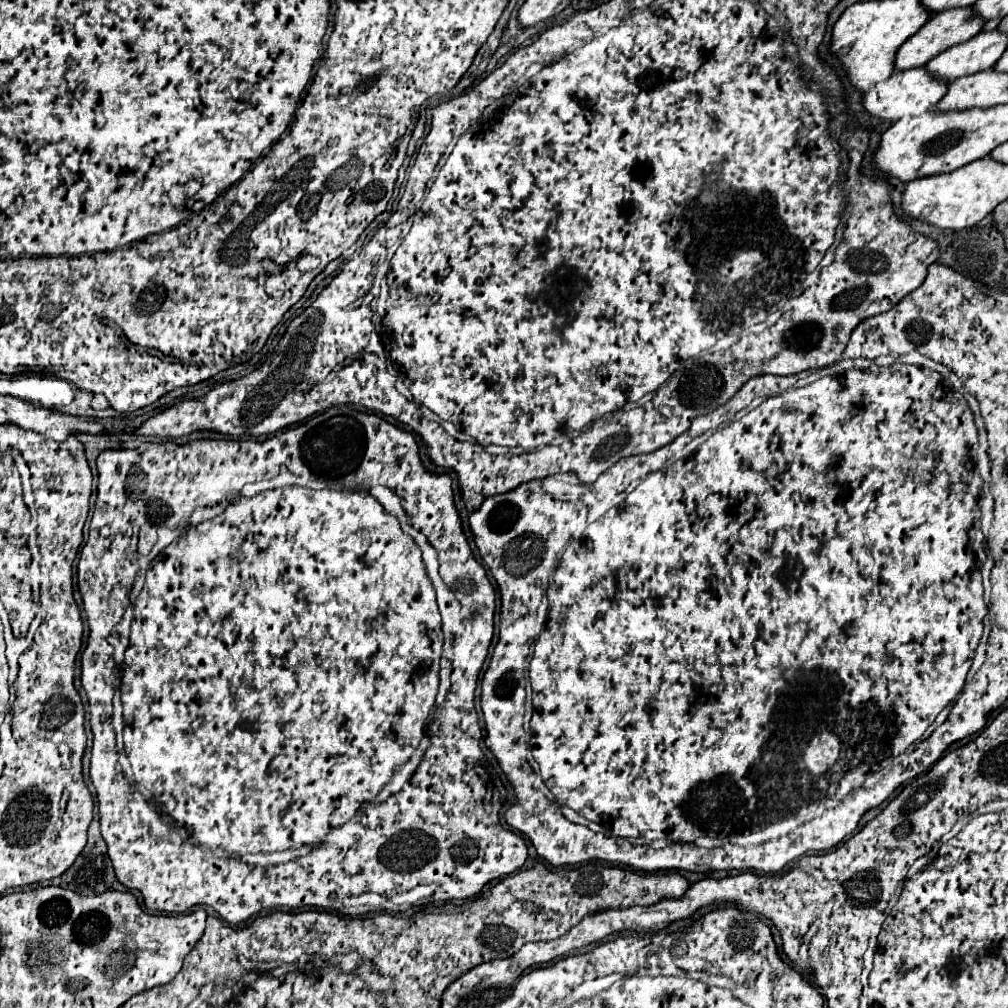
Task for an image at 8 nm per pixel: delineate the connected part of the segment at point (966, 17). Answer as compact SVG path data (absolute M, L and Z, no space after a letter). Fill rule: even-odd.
M952 8L952 10L944 10L940 14L934 14L928 24L924 24L912 38L908 38L904 42L904 46L900 46L900 50L896 54L896 70L906 70L906 68L914 68L914 66L918 68L920 64L924 66L926 62L930 62L934 56L948 50L950 46L966 42L968 38L976 36L984 24L986 24L986 20L980 18L978 14L974 14L974 8L964 8L964 10Z

